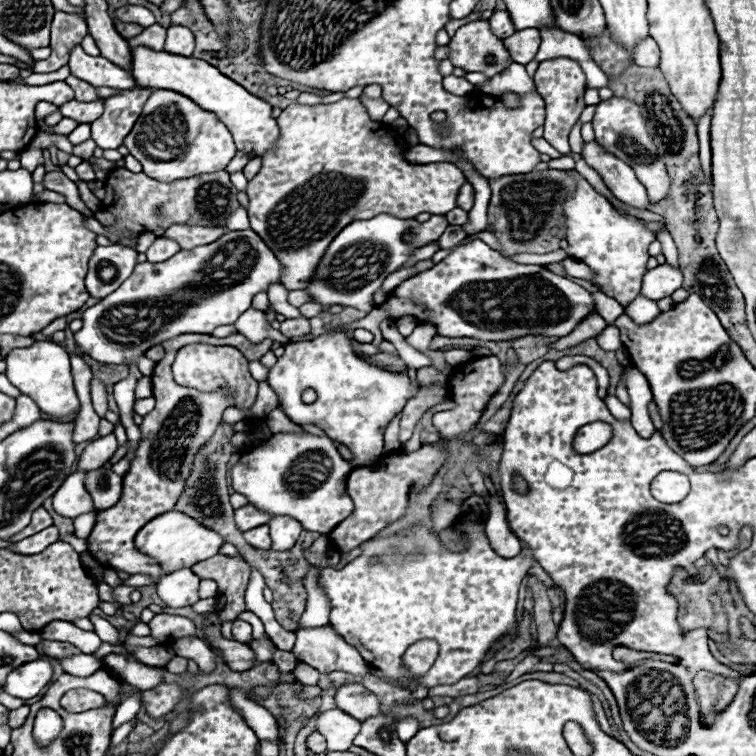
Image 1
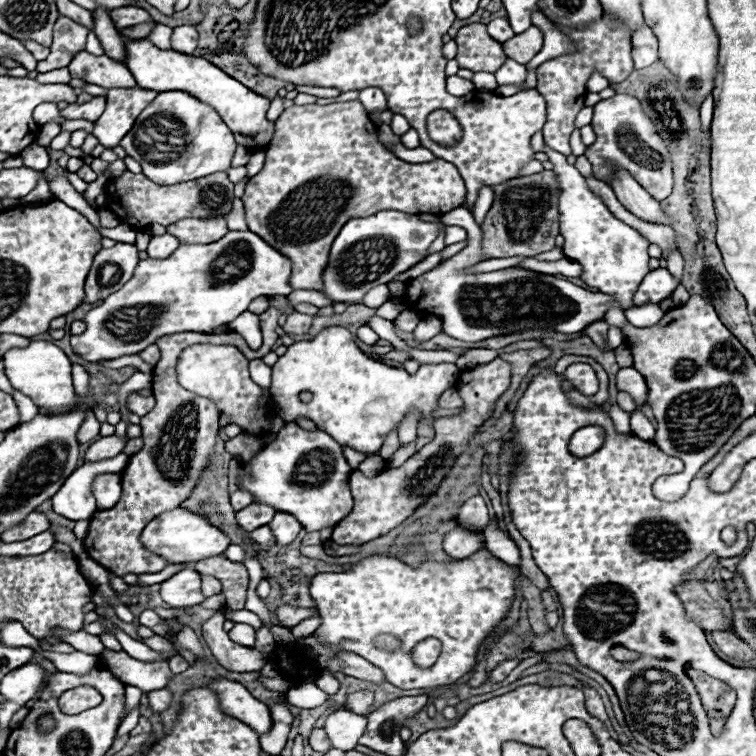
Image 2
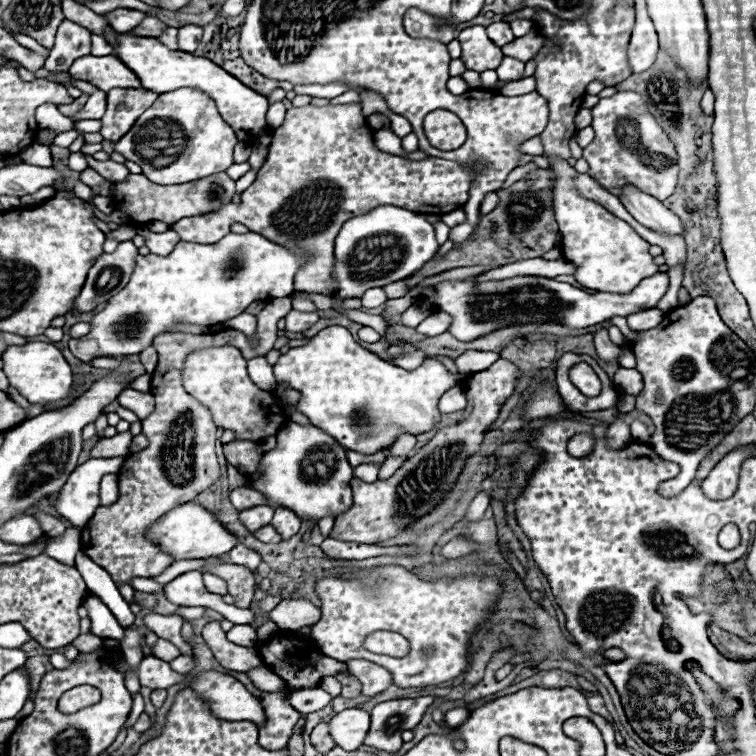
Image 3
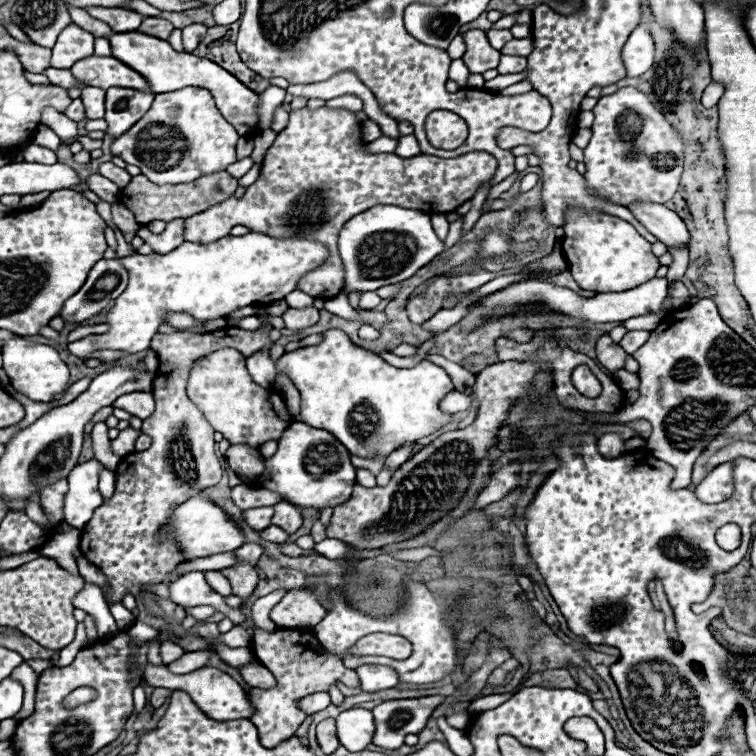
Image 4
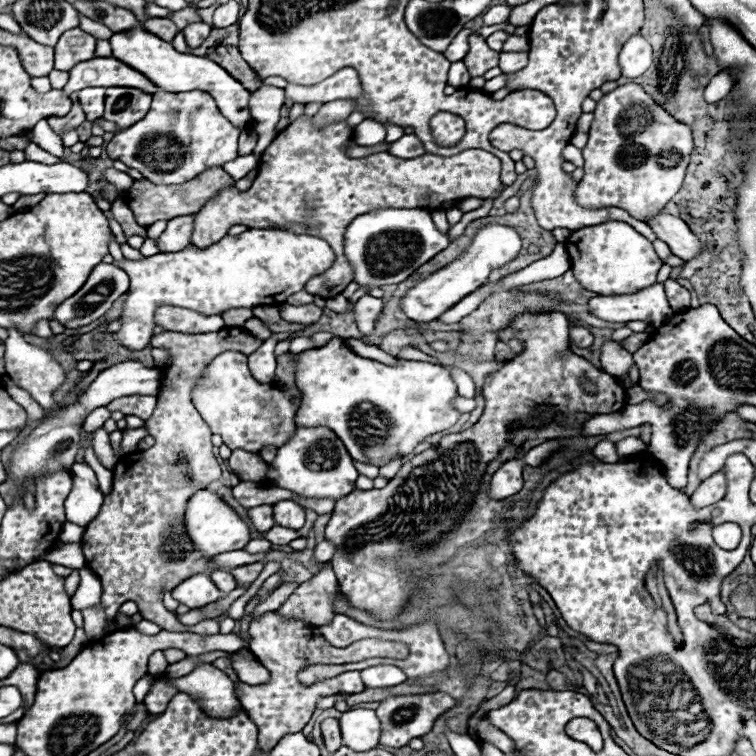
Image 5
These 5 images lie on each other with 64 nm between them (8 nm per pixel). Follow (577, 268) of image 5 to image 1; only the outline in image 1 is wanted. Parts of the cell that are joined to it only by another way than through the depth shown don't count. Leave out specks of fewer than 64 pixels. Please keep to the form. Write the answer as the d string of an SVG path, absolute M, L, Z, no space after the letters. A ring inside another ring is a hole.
M532 138L532 144L534 144L536 150L540 150L542 154L548 154L550 158L560 158L560 156L562 156L562 154L556 152L556 150L554 150L554 148L544 140L544 138ZM578 178L578 186L574 194L568 196L564 206L564 214L568 218L568 254L580 262L586 262L596 272L596 286L616 298L622 306L628 306L640 294L642 276L650 258L648 246L656 240L656 236L640 220L622 216L584 178Z

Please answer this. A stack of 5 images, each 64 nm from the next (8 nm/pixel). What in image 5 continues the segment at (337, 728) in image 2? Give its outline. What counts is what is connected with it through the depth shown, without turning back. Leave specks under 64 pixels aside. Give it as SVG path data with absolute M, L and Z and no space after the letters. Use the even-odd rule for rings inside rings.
M356 708L342 712L338 722L340 722L344 746L352 748L354 752L366 752L378 746L380 720L376 718L374 710Z

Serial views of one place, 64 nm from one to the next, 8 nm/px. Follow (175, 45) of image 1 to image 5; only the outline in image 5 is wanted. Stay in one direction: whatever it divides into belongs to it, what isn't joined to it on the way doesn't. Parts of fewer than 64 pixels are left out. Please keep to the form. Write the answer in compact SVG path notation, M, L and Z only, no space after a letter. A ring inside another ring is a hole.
M194 22L194 24L188 24L182 32L186 36L186 44L190 48L198 48L208 38L210 30L212 30L210 24L206 24L206 22Z

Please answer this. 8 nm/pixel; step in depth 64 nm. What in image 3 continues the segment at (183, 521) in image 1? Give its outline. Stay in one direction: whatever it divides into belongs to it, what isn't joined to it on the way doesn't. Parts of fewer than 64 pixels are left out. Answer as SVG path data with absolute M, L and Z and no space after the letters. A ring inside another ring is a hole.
M186 502L168 512L168 516L158 518L148 530L146 538L168 552L174 560L194 560L194 558L210 558L226 554L230 548L236 546L236 538L228 534L228 530L206 510L198 504Z

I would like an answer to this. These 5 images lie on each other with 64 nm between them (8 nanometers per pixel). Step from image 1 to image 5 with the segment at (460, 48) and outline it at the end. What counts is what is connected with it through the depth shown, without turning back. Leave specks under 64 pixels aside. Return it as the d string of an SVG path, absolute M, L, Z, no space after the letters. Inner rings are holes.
M474 32L474 34L470 34L468 42L470 42L470 50L464 56L464 64L468 66L468 72L470 72L472 78L474 76L484 76L484 72L498 66L500 52L488 48L488 44L486 44L486 40L482 36L478 36Z

